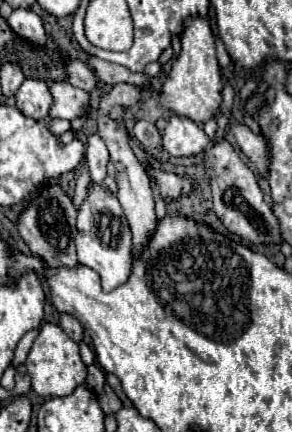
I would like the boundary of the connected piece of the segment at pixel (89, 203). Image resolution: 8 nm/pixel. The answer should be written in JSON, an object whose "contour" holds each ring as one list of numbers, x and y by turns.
{"contour":[[91,133,87,139,89,141,85,151,85,161,89,165,91,185,77,215,77,237,75,237,77,259,81,265,87,265,101,275,101,285,105,291,113,291,115,287,123,285,131,273,131,251,133,251,131,229,117,197,103,185,103,179,107,177,109,151,101,141,99,133]]}

